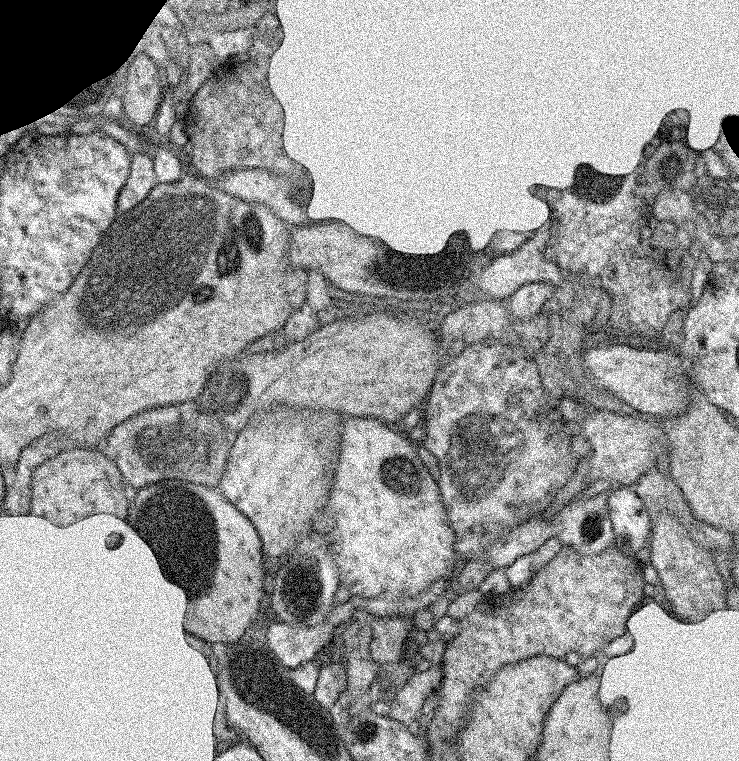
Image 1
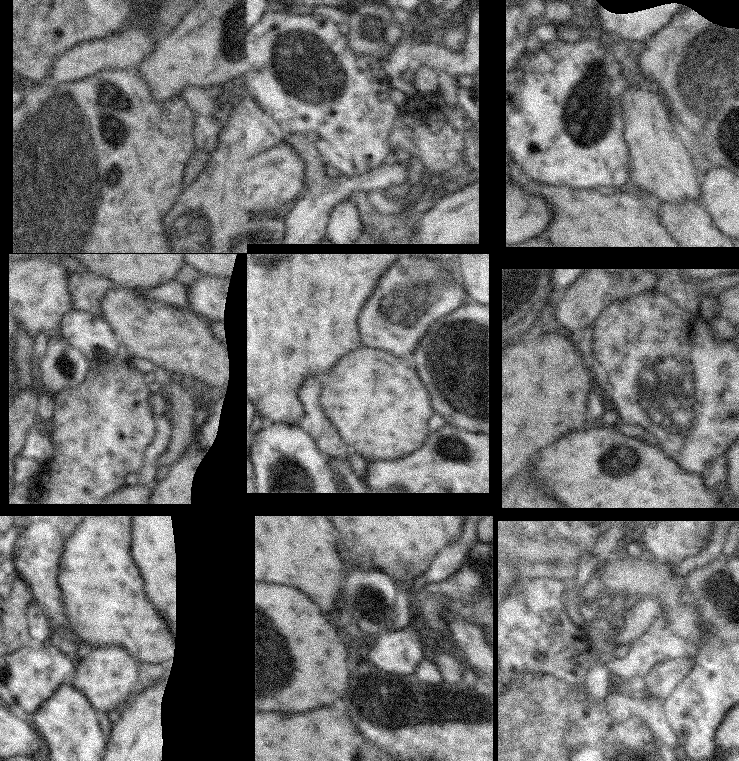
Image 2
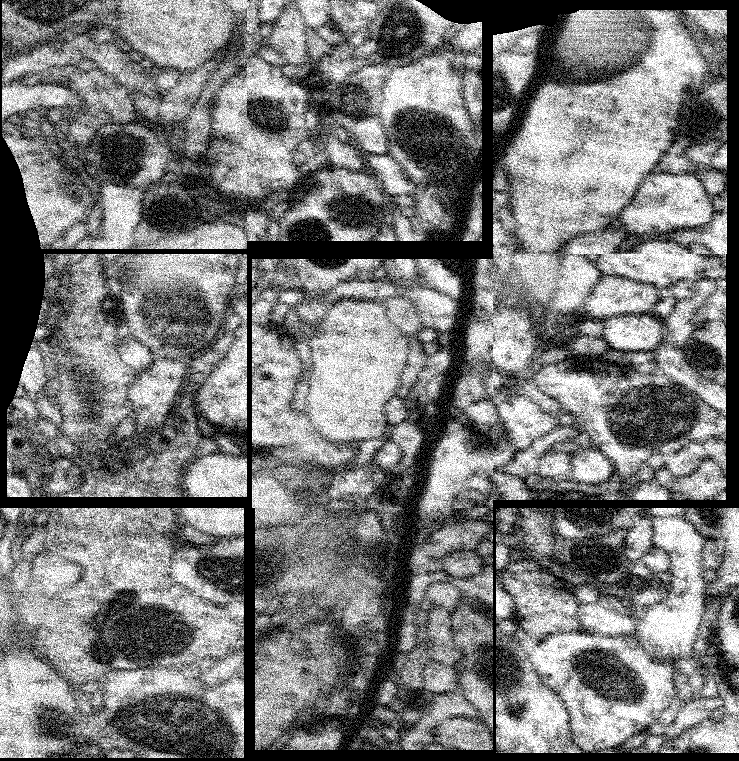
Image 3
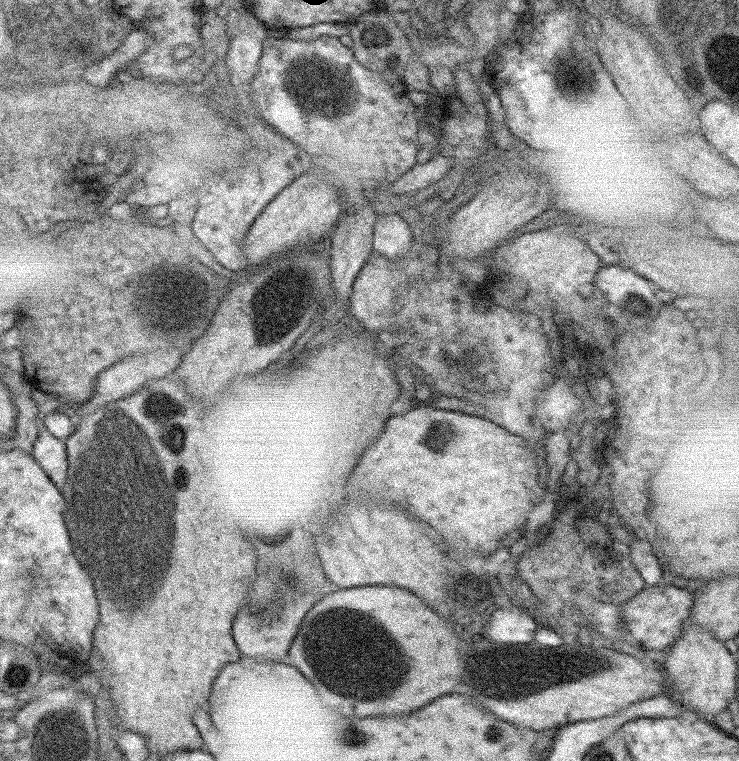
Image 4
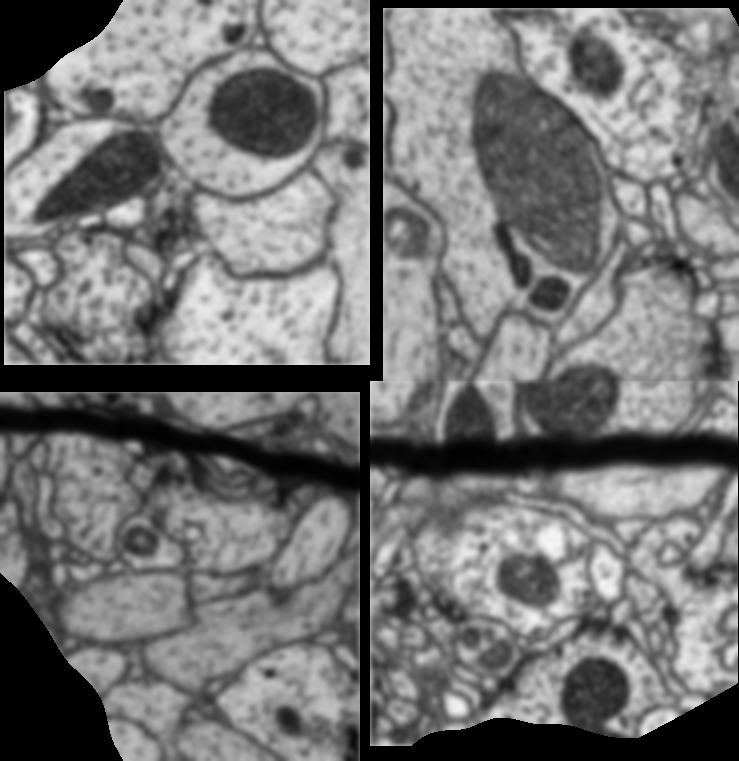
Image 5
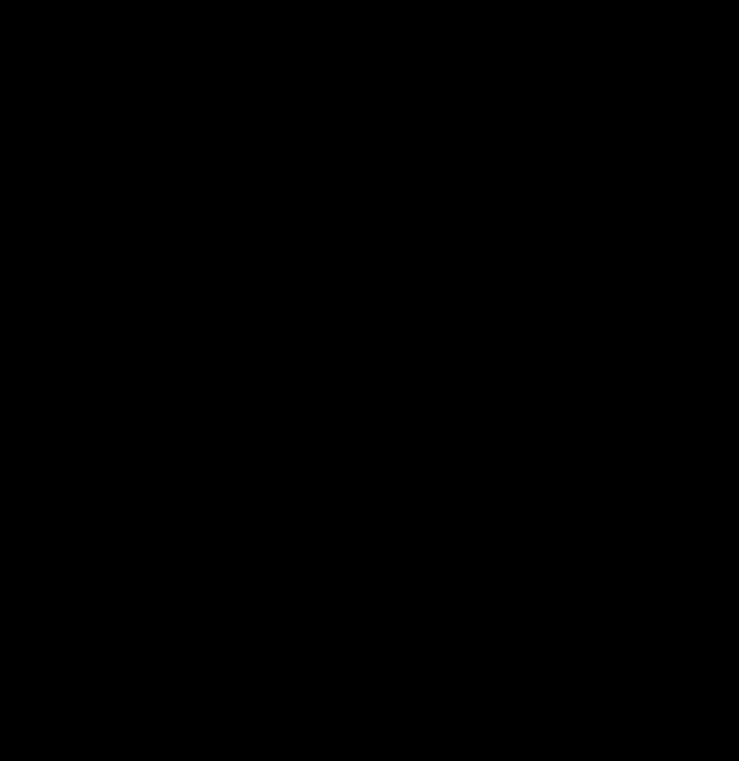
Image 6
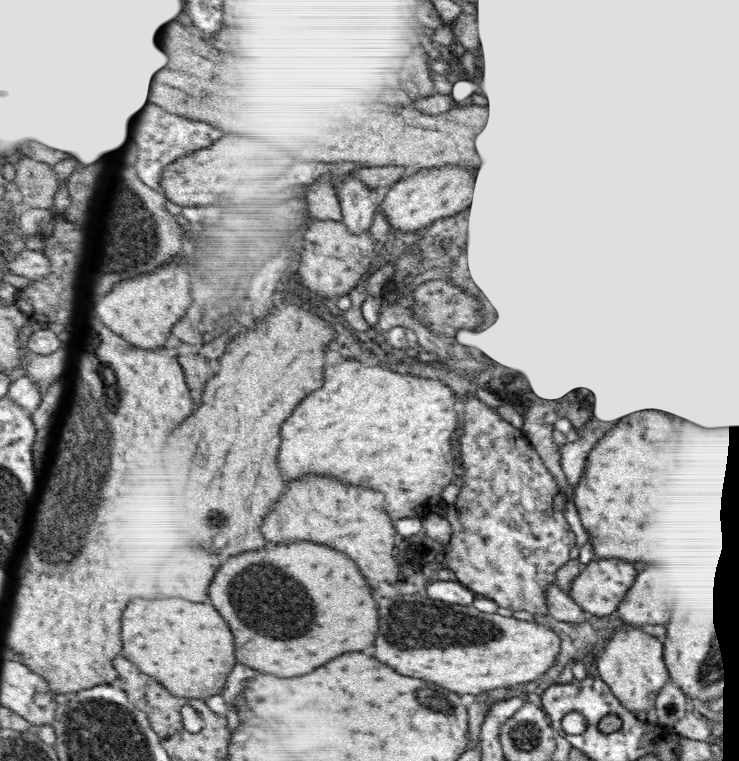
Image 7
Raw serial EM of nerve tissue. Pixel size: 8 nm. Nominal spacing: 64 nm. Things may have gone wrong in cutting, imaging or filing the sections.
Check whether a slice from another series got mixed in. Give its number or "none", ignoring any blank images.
3

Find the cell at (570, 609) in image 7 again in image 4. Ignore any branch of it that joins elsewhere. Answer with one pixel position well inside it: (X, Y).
(604, 616)

